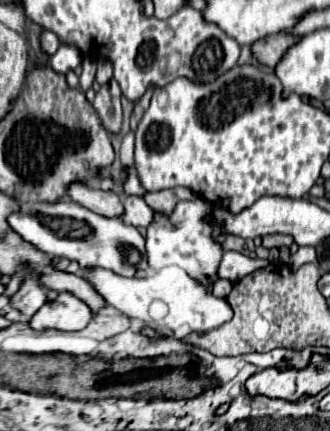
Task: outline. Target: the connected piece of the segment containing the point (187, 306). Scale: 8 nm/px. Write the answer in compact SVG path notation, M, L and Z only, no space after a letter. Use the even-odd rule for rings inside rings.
M87 267L87 269L83 269L81 277L87 279L93 285L93 289L105 299L105 303L113 305L119 313L123 313L125 317L131 317L131 319L145 321L149 327L155 327L155 329L177 331L183 325L187 325L193 331L209 333L233 319L233 309L227 299L215 297L207 285L189 277L183 269L177 269L177 267L161 269L155 275L149 275L143 279L121 277L113 271L105 271L99 267L97 269ZM153 307L163 307L163 313L153 311Z

